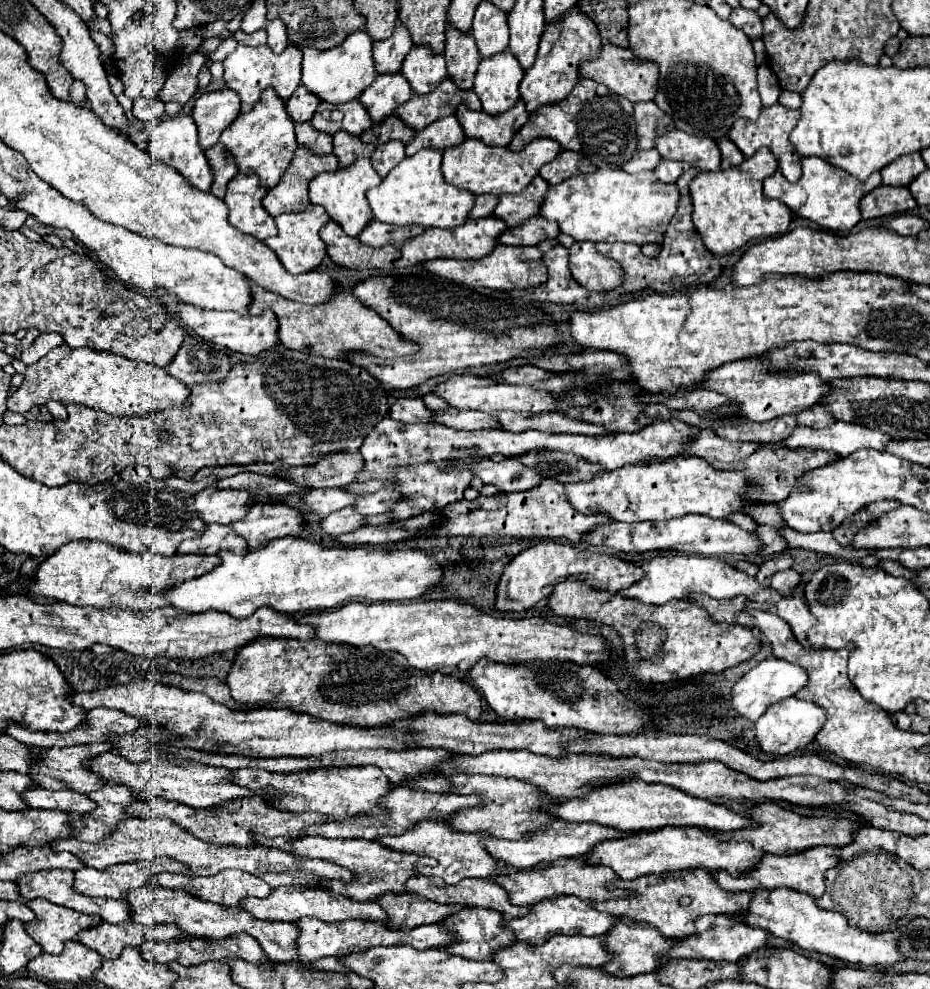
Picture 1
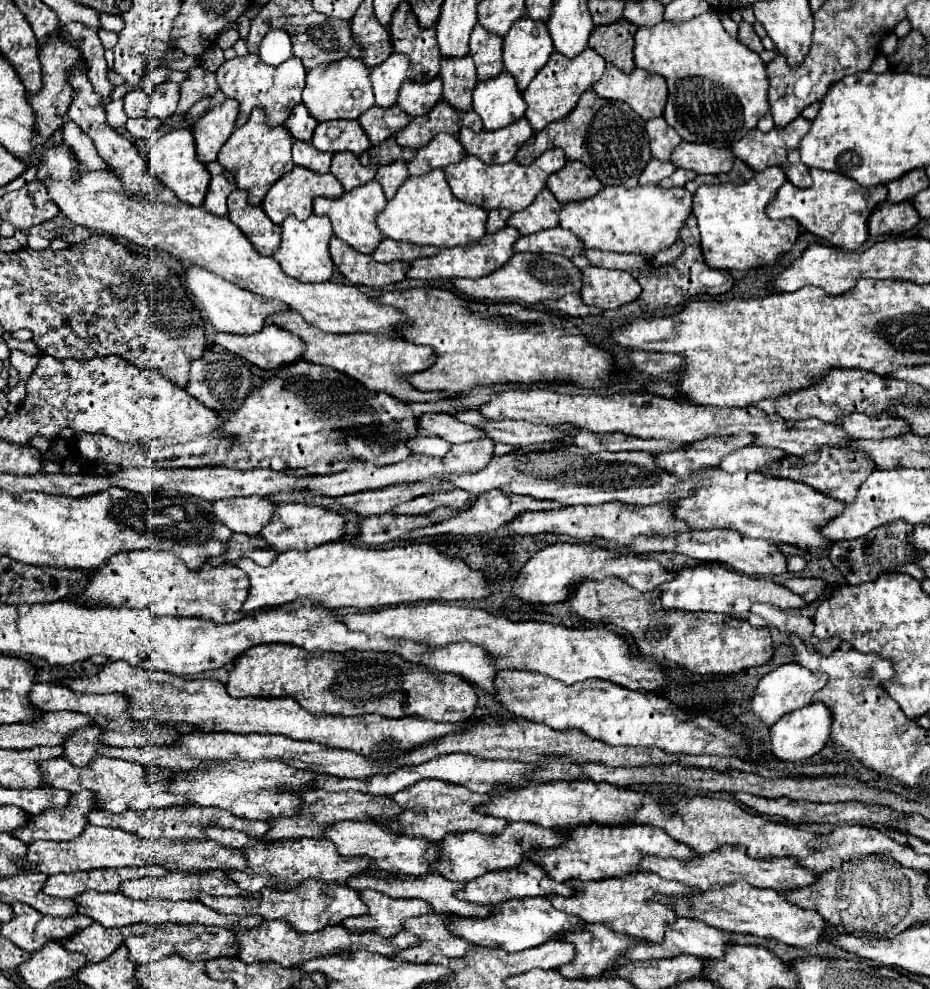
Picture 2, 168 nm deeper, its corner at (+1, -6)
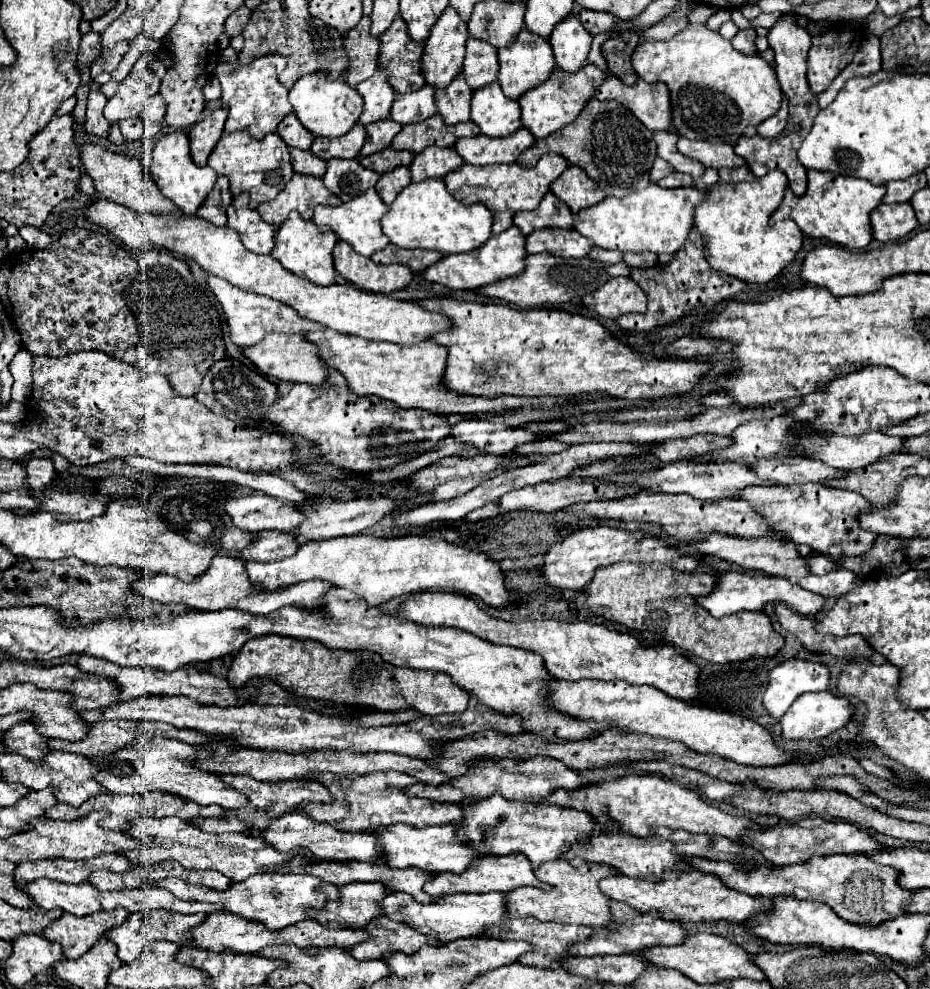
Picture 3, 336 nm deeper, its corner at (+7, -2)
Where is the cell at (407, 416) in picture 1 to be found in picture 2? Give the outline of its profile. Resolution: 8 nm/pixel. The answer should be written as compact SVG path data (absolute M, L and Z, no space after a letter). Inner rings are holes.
M439 413L439 415L423 415L421 417L421 425L419 425L421 435L427 437L441 437L449 443L465 443L465 441L473 441L483 437L483 429L481 427L473 427L473 425L465 425L461 421L457 421L453 415L447 413Z

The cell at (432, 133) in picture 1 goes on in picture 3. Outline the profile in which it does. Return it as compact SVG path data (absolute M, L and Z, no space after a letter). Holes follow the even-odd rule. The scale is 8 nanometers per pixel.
M427 147L425 151L415 155L413 163L409 165L409 171L413 181L423 181L427 177L445 177L449 171L459 169L463 163L465 161L459 157L455 147Z

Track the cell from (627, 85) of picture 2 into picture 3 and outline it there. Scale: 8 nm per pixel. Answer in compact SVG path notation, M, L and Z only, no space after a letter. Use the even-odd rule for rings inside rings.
M607 77L605 83L595 91L595 97L599 101L615 99L623 103L651 131L675 131L671 125L669 89L663 83L651 85L639 79L635 85L625 85L623 81L619 81L619 77Z

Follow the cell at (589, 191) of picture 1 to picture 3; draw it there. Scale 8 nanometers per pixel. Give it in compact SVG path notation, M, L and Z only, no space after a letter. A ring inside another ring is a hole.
M649 183L643 191L635 191L621 199L605 197L599 205L581 209L573 213L575 231L583 237L593 239L595 247L617 249L617 251L653 251L653 253L675 253L681 249L687 239L689 229L693 227L693 209L699 201L705 199L703 191L695 187L677 187L663 189L655 183Z

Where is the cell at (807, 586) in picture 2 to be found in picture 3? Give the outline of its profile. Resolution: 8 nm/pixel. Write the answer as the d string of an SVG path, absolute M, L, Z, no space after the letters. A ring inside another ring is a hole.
M835 569L827 575L807 575L803 577L803 581L797 581L799 587L819 593L823 597L839 597L843 593L849 593L851 589L855 589L859 585L857 575L847 571L847 569Z

